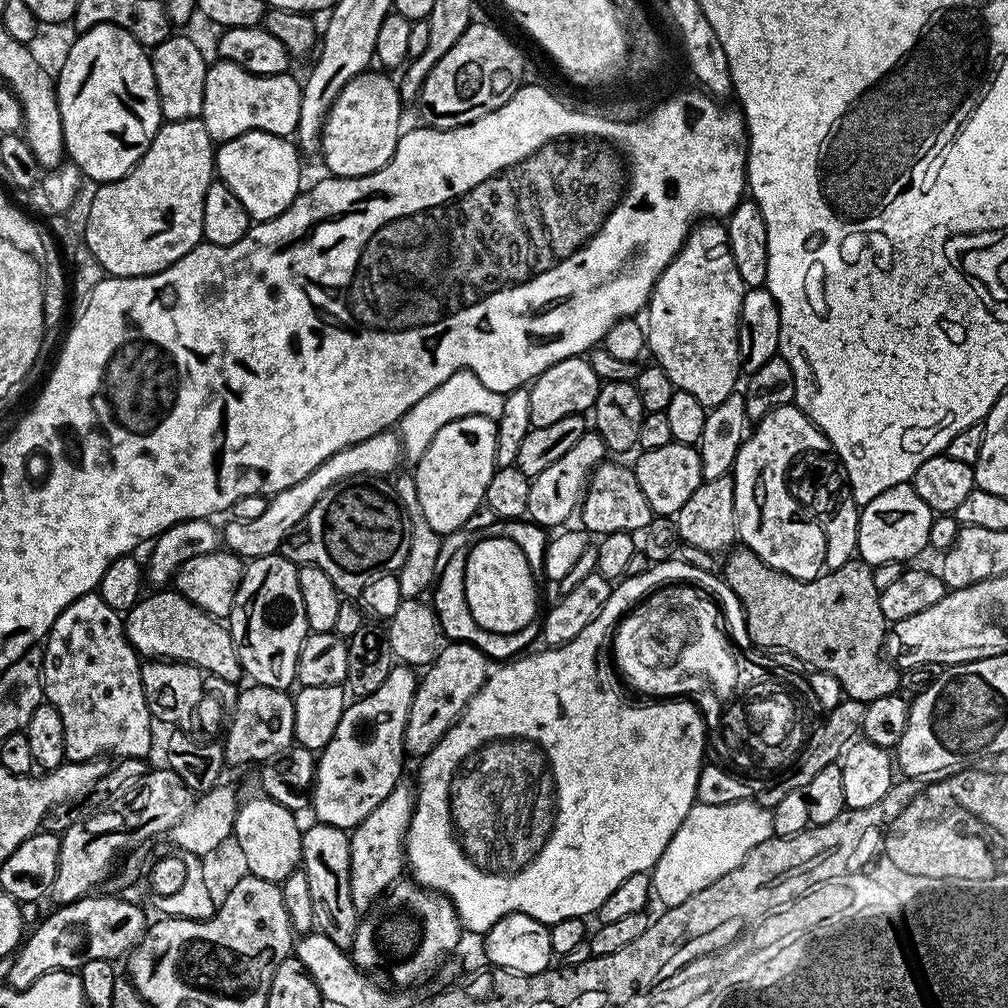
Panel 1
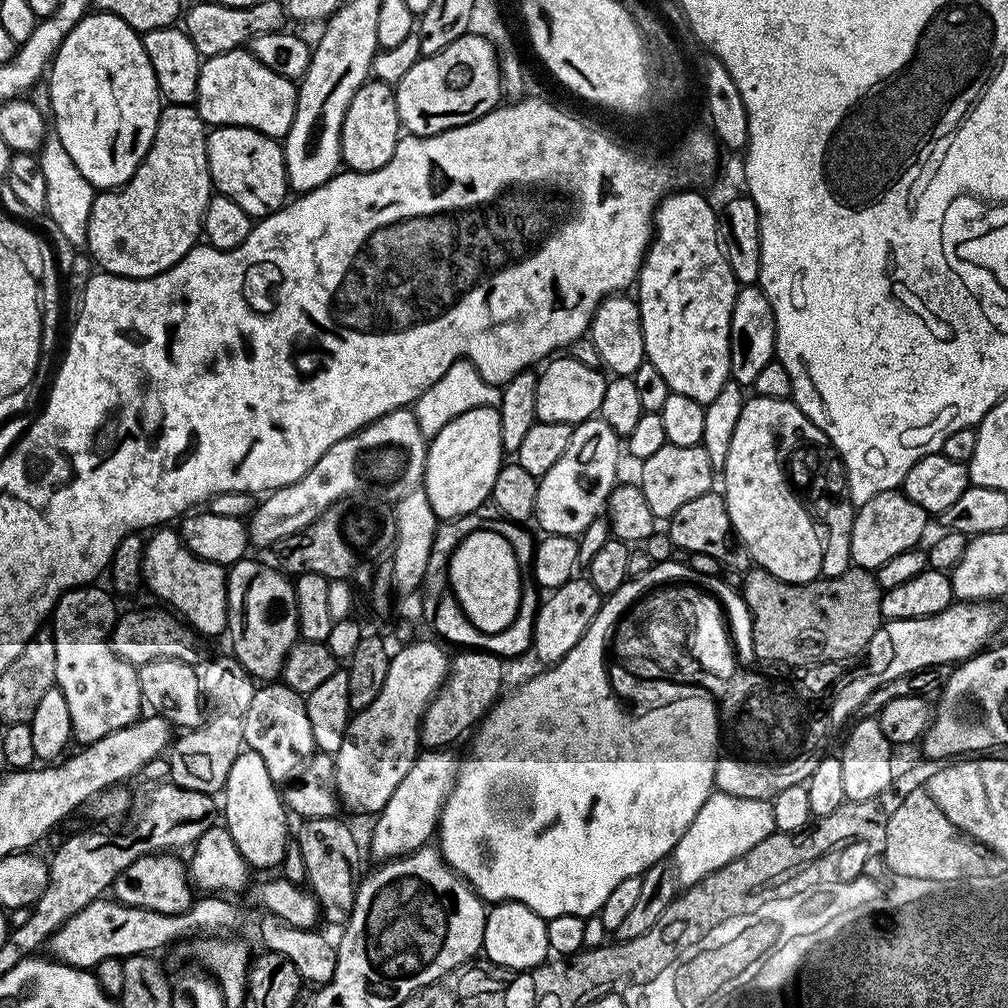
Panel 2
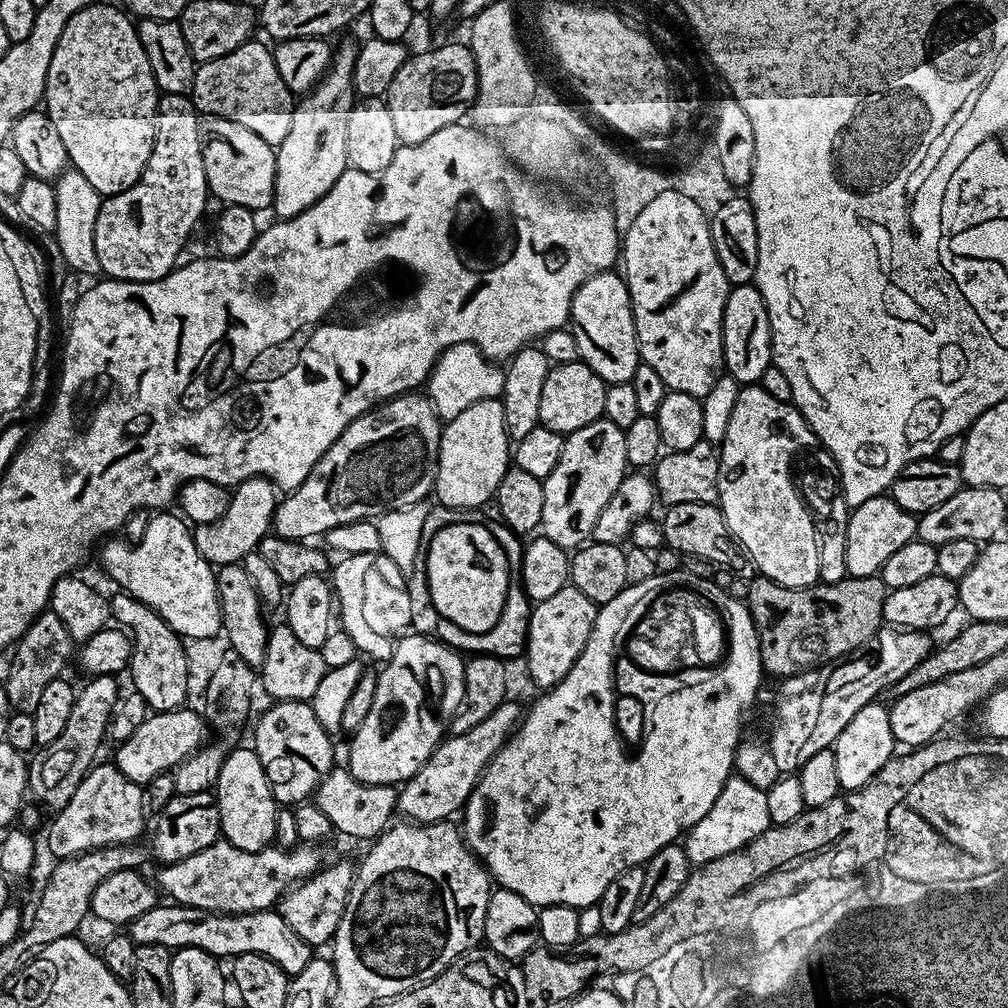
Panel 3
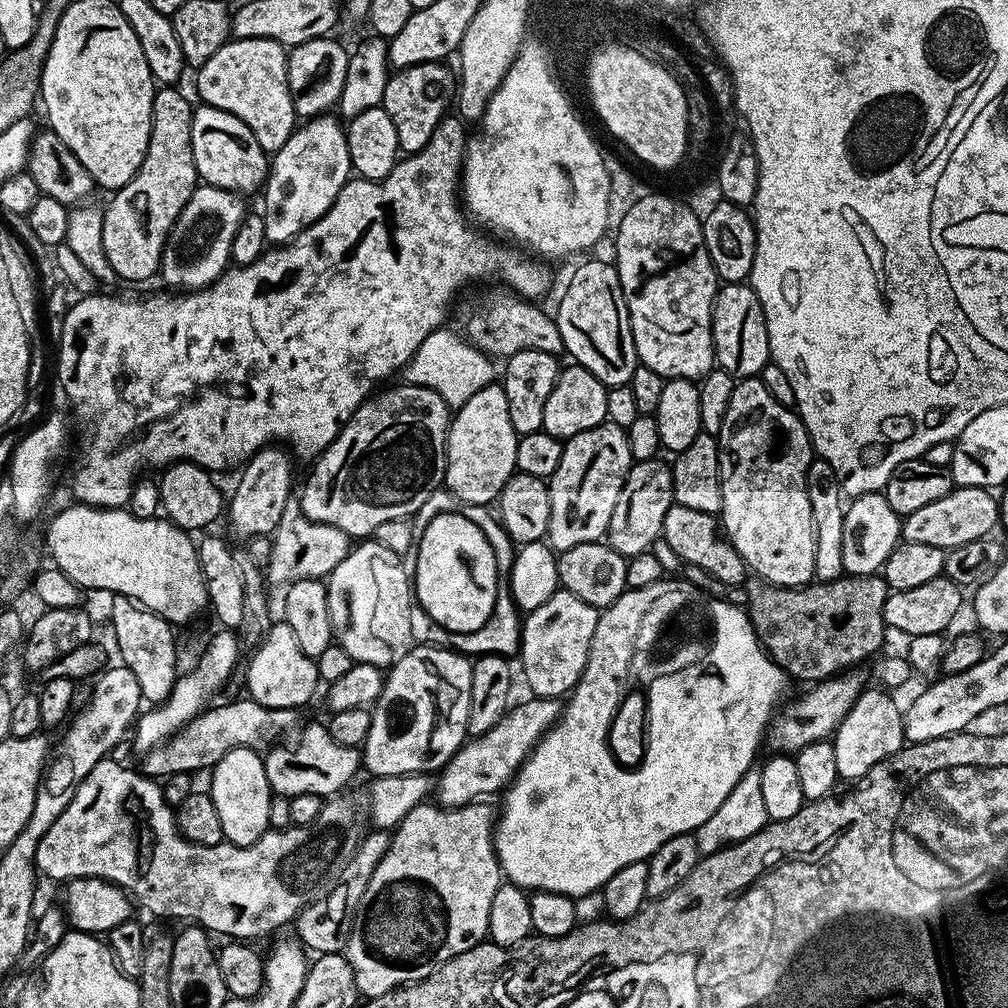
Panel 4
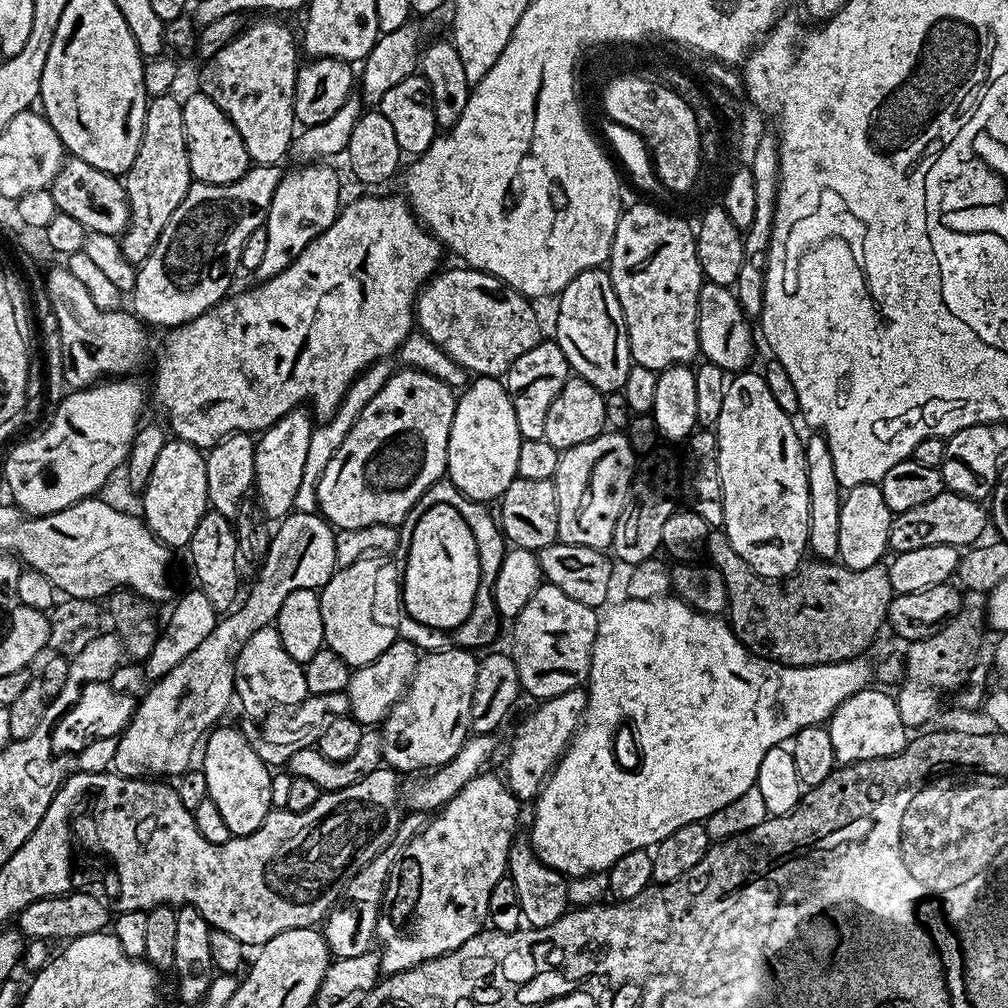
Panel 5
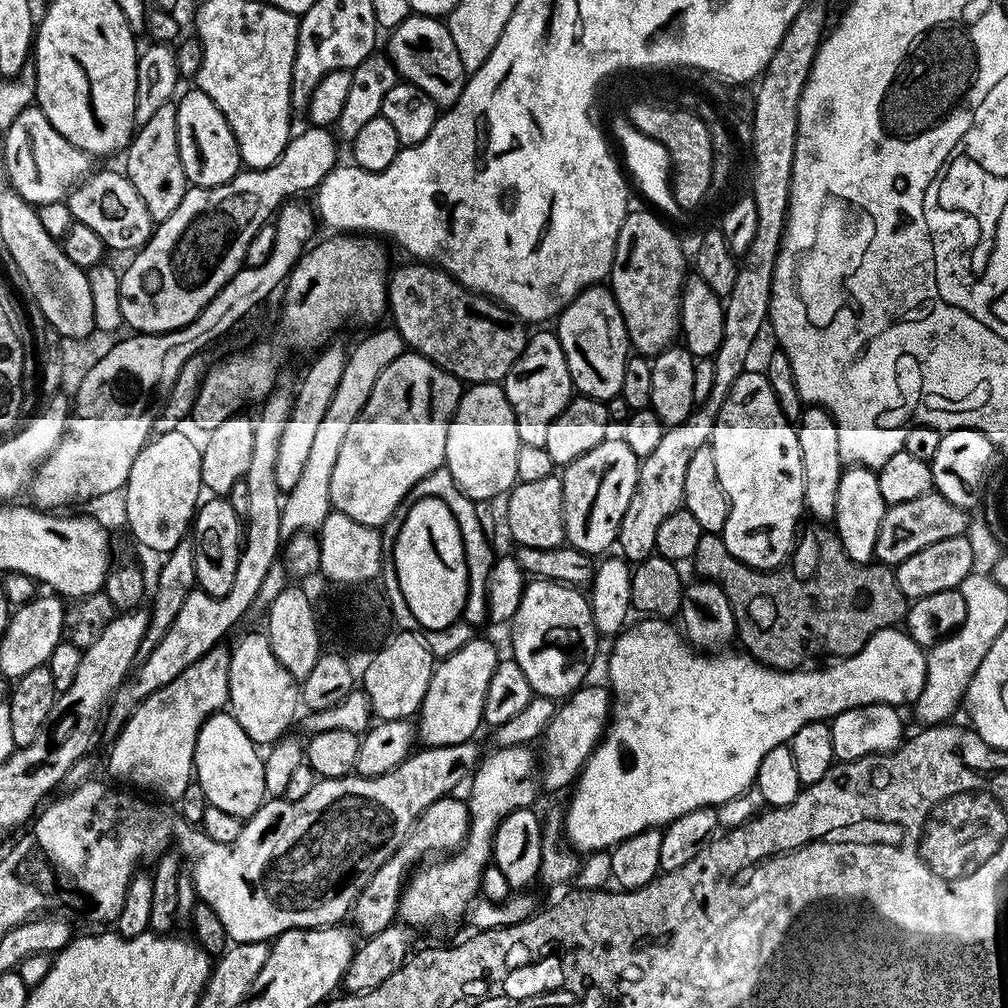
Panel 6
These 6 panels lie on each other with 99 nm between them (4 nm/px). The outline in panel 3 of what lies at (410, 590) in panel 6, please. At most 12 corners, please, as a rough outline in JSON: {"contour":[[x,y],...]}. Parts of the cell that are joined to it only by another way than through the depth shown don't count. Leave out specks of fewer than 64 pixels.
{"contour":[[487,523],[427,541],[441,621],[489,632],[508,600],[508,563]]}

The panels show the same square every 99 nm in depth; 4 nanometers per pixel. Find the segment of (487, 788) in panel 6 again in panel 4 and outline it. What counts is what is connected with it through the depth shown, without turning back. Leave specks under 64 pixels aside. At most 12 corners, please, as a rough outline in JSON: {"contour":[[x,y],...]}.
{"contour":[[414,806],[362,894],[361,997],[488,936],[494,808]]}

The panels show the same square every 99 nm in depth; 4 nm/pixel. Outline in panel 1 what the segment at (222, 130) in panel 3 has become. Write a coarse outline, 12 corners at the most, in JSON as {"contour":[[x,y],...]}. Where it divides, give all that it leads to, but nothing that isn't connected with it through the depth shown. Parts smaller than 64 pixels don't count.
{"contour":[[287,136],[223,141],[214,172],[253,221],[278,218],[302,191]]}

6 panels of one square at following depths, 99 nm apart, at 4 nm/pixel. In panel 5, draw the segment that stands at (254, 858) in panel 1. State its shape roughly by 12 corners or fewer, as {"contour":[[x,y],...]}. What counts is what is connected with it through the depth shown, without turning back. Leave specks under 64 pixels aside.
{"contour":[[217,727],[203,745],[208,799],[233,837],[273,811],[269,765],[247,735]]}

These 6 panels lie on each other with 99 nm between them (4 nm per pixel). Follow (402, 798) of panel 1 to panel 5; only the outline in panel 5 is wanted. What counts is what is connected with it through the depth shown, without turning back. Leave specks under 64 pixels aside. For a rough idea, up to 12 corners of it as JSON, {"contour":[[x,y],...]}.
{"contour":[[566,690],[517,726],[506,783],[535,801],[588,710]]}

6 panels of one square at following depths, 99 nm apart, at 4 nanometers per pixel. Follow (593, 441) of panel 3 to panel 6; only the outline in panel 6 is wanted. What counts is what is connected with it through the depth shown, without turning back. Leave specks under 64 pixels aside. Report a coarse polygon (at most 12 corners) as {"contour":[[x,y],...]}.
{"contour":[[622,438],[563,465],[564,534],[604,554],[640,460]]}

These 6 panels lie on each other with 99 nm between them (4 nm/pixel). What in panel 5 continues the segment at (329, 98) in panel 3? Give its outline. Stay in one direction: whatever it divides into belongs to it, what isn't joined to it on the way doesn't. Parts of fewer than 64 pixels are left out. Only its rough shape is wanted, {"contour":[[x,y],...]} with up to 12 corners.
{"contour":[[313,162],[285,171],[268,207],[277,276],[340,214],[340,176]]}

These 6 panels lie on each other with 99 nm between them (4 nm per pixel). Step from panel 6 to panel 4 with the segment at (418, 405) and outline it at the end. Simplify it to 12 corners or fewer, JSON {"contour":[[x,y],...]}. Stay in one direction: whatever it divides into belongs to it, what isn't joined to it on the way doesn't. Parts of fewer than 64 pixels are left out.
{"contour":[[400,382],[315,457],[302,514],[351,538],[444,484],[450,409]]}

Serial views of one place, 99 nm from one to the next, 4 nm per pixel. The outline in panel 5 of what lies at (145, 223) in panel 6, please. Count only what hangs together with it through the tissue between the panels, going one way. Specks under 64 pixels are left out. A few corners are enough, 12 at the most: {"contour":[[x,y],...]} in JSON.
{"contour":[[65,159],[51,182],[56,210],[88,232],[128,226],[123,183]]}

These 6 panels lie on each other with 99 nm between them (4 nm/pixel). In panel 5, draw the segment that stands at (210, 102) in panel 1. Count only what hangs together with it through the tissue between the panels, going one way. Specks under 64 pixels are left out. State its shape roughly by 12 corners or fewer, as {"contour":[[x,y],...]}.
{"contour":[[251,24],[203,65],[253,165],[297,127],[298,40]]}

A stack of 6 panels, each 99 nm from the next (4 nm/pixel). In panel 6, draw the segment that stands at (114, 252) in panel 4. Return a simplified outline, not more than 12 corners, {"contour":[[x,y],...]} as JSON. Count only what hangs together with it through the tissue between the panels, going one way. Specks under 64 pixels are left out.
{"contour":[[175,103],[135,129],[123,167],[153,221],[190,187]]}

